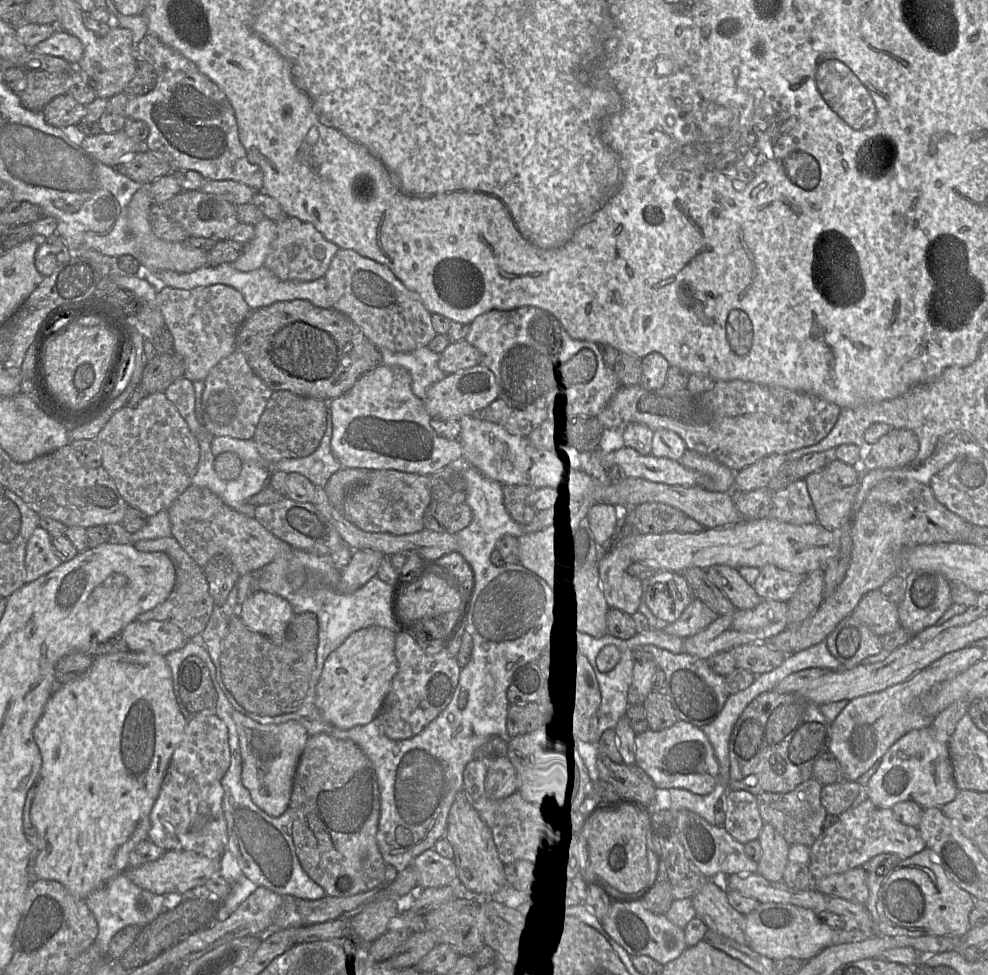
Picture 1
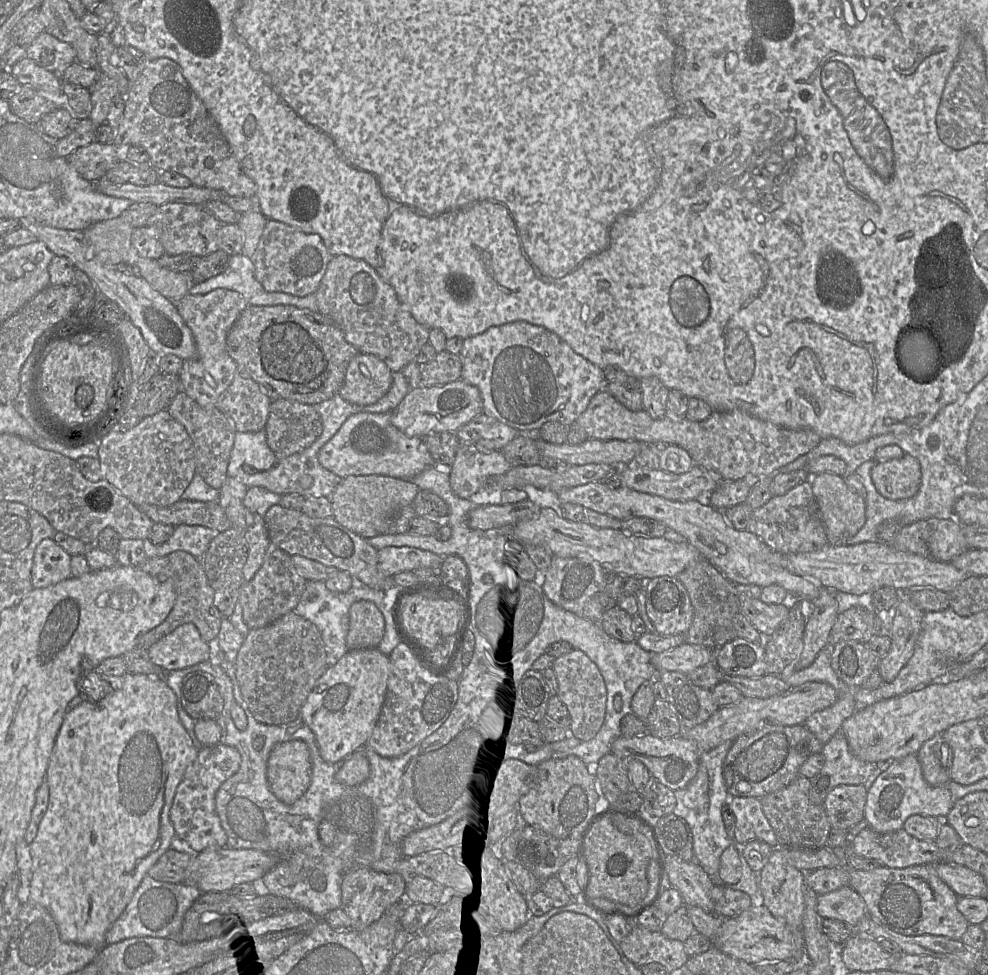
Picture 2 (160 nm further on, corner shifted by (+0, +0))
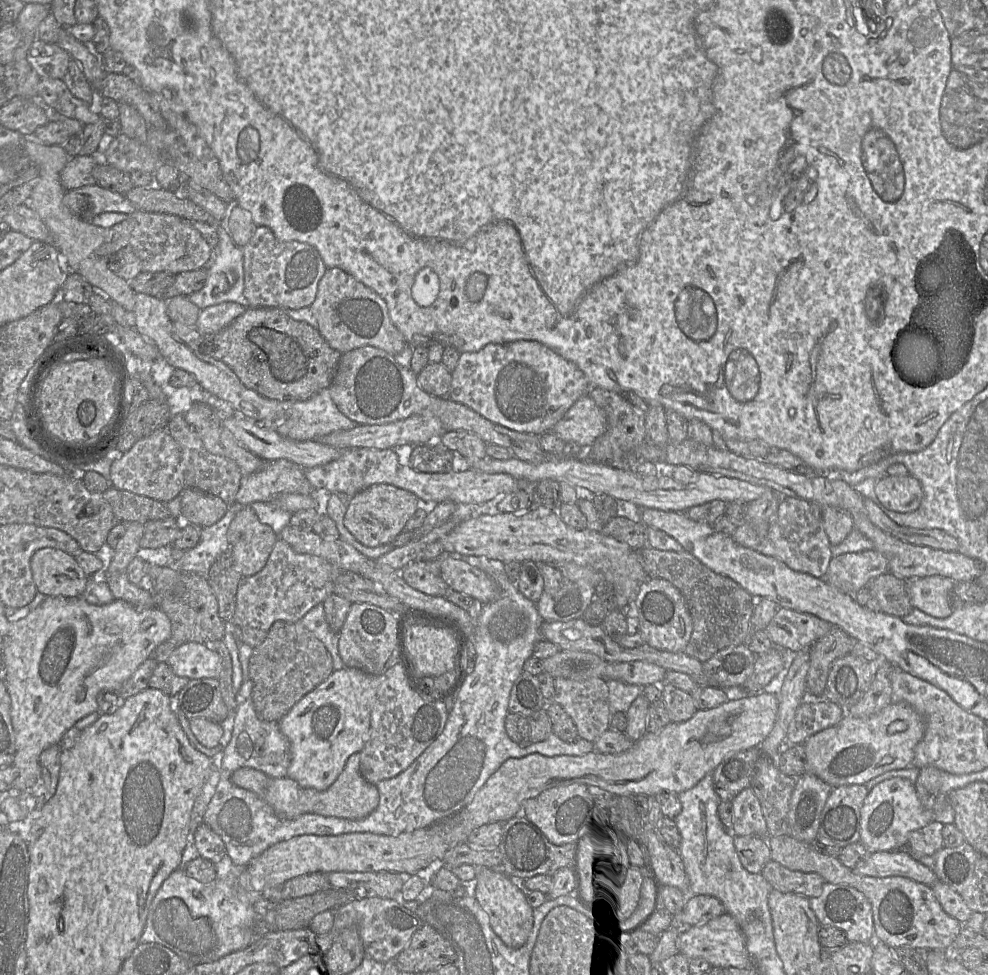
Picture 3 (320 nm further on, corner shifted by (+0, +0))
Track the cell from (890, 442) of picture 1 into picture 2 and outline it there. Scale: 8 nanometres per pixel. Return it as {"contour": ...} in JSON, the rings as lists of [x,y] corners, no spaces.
{"contour":[[[905,454],[897,459],[875,462],[871,479],[877,491],[890,500],[904,500],[913,497],[921,483],[921,469],[918,460]]]}

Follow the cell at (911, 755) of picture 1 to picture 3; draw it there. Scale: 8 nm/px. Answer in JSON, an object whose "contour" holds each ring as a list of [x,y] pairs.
{"contour":[[[900,777],[884,780],[869,791],[861,808],[860,843],[869,854],[902,850],[913,831],[932,821],[933,811],[924,809],[912,781]]]}

